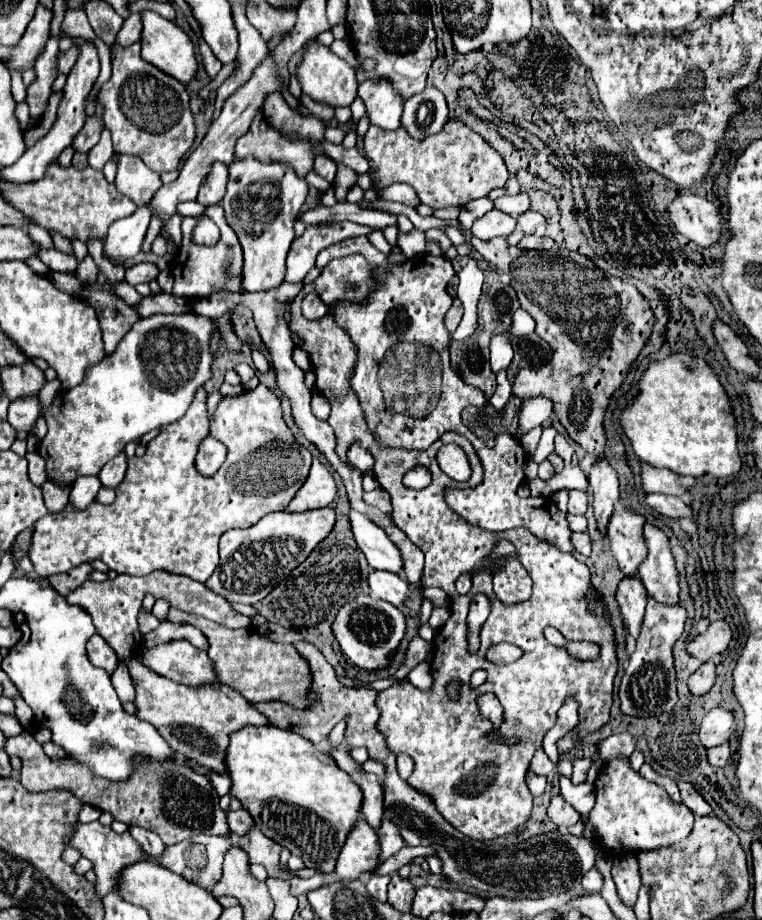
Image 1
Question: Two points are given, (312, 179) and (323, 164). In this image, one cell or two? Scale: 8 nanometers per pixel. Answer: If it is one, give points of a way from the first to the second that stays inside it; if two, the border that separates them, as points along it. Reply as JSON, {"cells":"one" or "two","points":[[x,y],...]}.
{"cells":"two","points":[[313,169],[319,176],[321,176],[321,178],[324,178],[325,180],[327,180],[327,182],[332,183]]}

